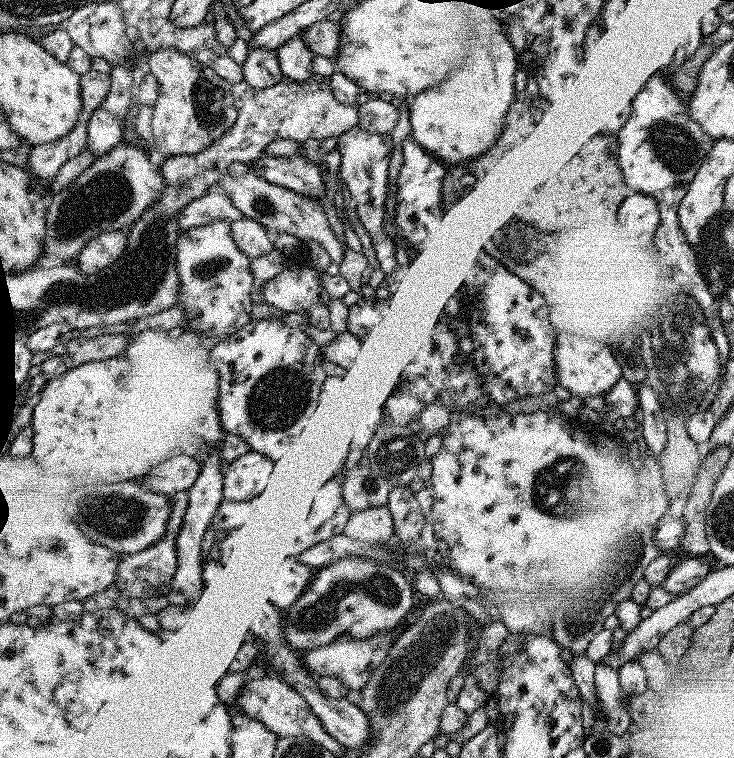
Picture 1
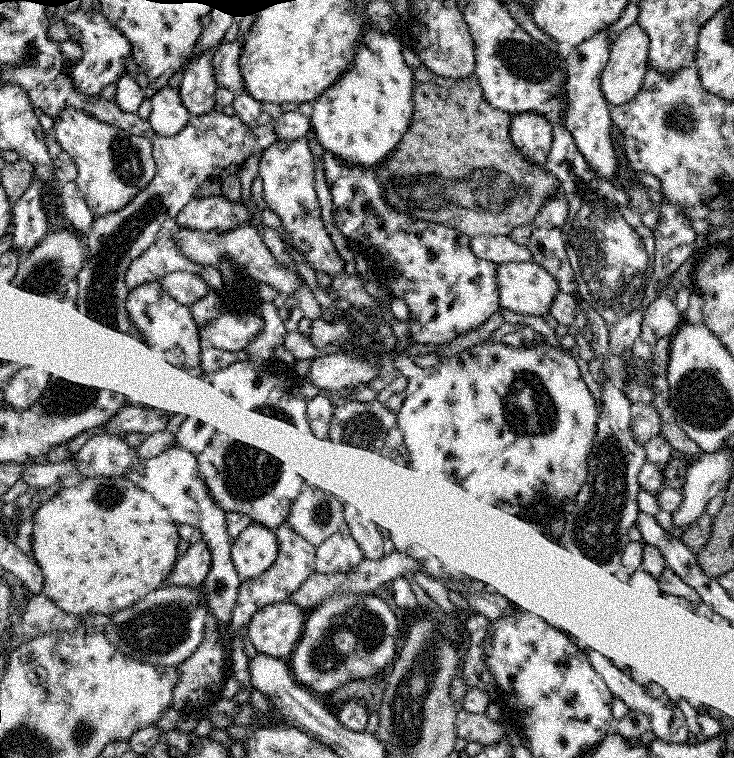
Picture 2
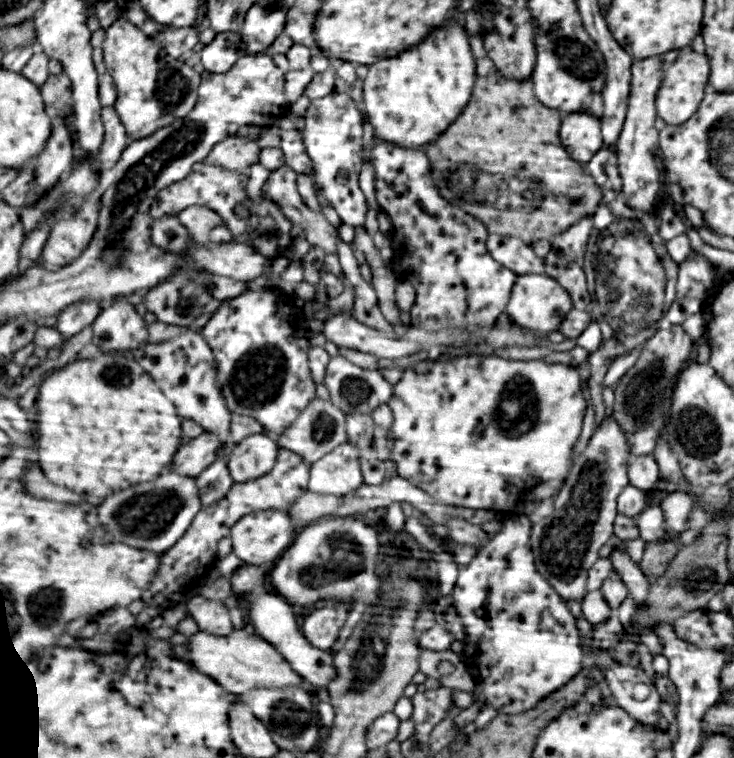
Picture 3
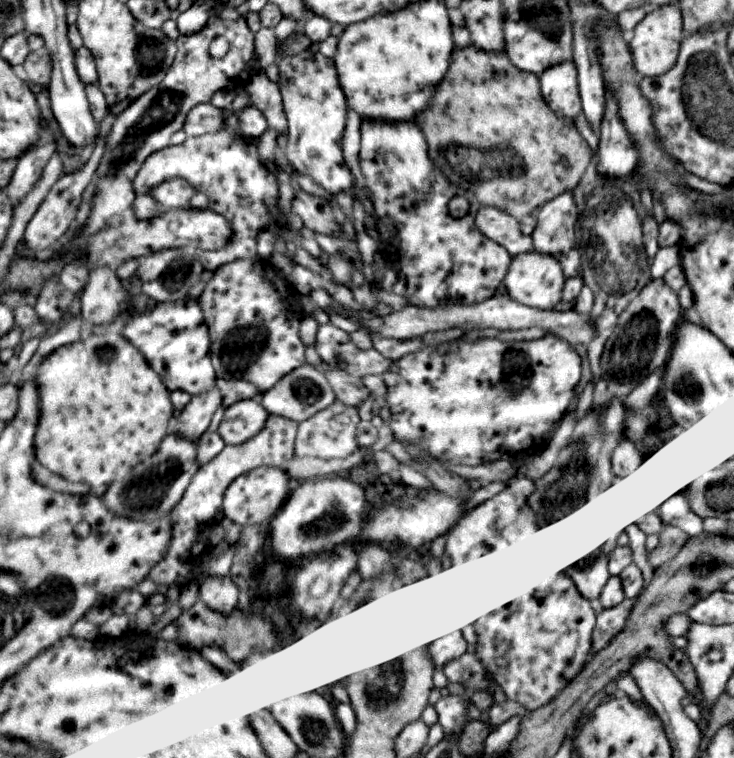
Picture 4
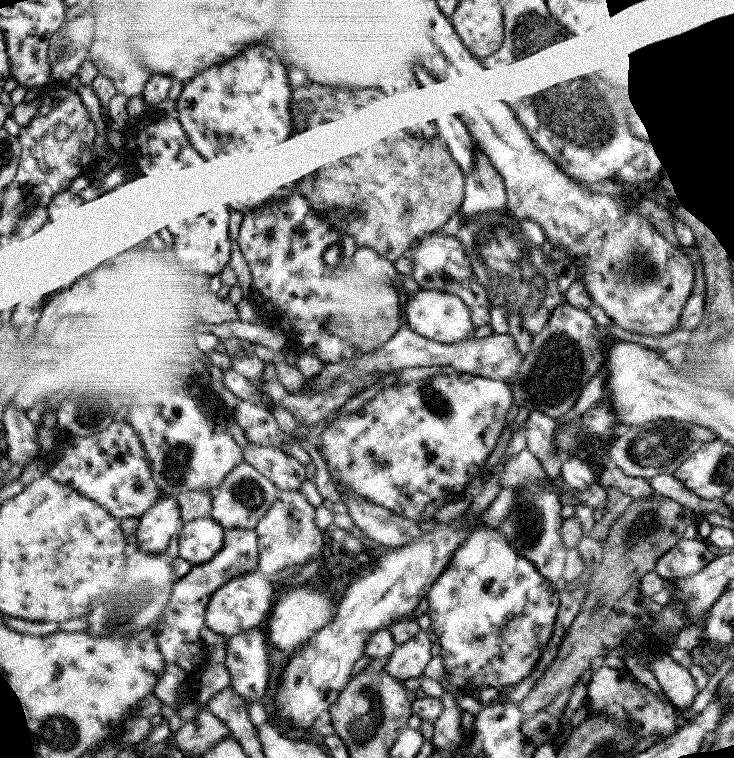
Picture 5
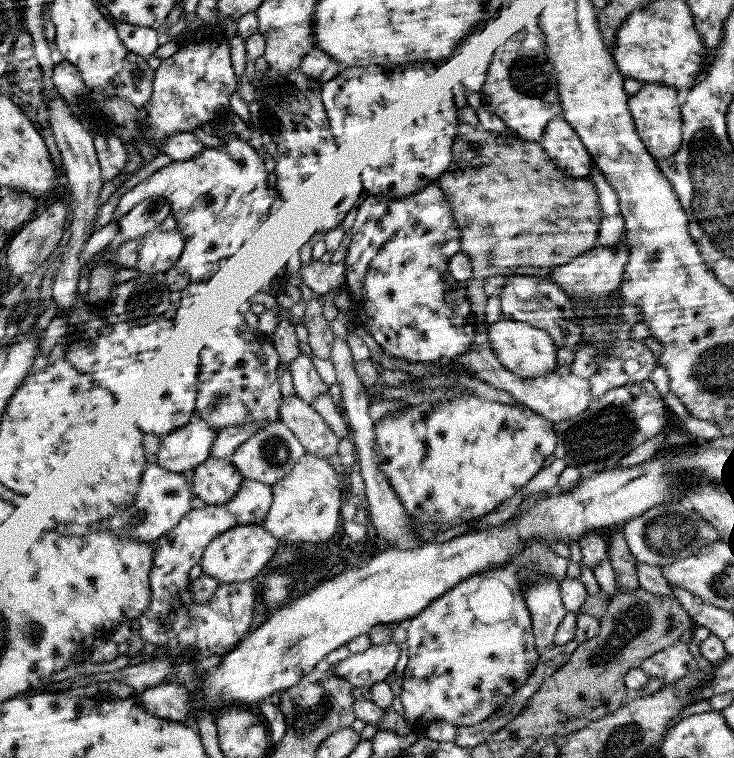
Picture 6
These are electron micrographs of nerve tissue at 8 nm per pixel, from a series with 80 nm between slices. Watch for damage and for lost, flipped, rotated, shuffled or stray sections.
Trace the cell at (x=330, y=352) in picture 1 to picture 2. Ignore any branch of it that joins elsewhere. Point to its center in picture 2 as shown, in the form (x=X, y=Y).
(x=334, y=370)

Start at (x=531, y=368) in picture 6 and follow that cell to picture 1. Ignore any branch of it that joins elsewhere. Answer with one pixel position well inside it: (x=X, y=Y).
(x=583, y=366)

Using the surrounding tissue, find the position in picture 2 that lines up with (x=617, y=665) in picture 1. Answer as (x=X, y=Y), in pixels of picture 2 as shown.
(x=654, y=573)

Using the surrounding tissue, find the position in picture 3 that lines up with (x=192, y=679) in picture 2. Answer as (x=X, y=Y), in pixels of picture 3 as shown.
(x=165, y=571)

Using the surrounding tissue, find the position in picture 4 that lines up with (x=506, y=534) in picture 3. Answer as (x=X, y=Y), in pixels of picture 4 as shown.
(x=503, y=492)

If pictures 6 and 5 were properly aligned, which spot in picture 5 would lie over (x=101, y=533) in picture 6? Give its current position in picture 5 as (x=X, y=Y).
(x=103, y=622)

